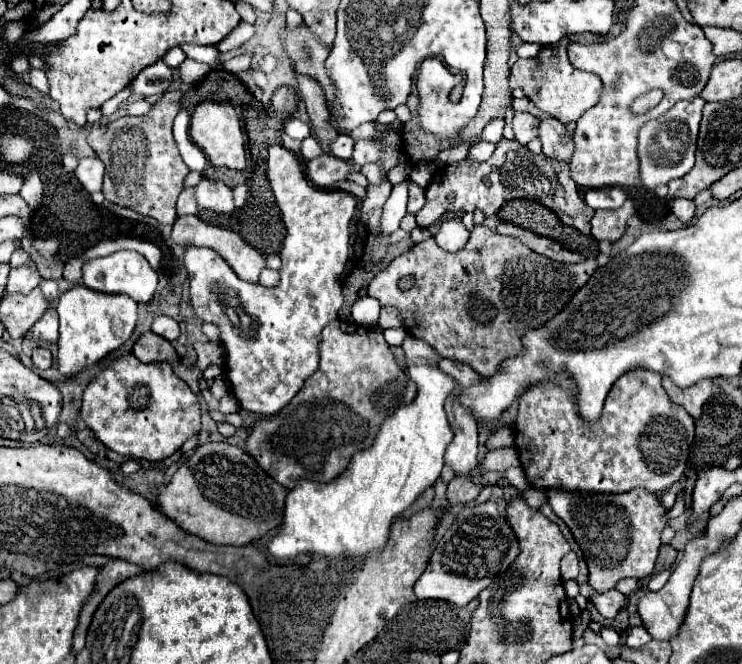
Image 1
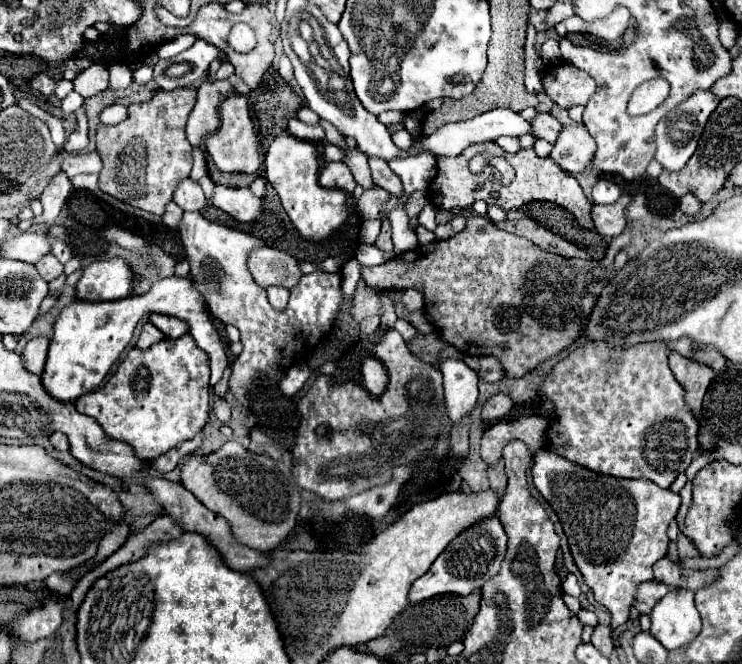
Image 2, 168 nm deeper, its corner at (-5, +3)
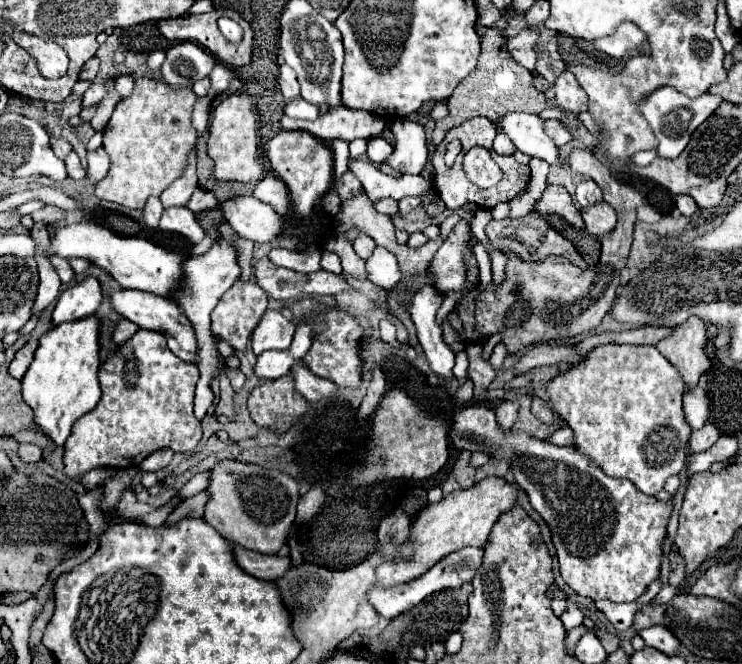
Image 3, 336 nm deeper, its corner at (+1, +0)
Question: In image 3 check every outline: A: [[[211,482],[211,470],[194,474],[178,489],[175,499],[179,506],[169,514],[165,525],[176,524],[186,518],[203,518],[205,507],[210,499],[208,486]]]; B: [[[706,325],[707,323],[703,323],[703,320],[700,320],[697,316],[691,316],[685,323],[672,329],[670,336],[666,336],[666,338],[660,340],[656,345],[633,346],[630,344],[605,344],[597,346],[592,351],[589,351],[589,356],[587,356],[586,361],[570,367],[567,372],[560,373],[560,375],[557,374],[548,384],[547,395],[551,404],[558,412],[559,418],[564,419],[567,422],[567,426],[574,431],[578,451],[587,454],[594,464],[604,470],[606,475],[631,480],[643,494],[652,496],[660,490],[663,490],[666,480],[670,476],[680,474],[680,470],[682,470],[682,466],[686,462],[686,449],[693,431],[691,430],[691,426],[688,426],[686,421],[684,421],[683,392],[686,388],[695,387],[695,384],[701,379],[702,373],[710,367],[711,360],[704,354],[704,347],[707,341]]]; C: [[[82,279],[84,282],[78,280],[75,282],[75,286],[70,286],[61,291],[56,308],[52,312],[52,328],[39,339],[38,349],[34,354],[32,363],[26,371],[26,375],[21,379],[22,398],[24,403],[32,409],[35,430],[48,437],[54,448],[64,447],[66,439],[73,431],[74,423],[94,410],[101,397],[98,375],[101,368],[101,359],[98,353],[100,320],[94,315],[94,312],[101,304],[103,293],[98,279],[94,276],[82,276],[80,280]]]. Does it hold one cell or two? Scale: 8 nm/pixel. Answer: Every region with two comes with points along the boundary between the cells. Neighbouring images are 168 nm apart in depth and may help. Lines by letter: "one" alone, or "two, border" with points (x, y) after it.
A: two, border (207, 489), (194, 493), (180, 502)
B: two, border (655, 345), (679, 371), (681, 380), (686, 387)
C: two, border (93, 315), (87, 315), (74, 321), (63, 321), (57, 326), (52, 327)

